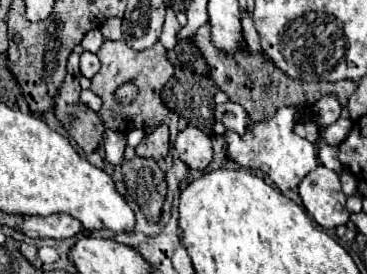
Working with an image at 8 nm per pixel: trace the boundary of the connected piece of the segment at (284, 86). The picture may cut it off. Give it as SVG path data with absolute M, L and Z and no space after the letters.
M203 24L195 36L191 38L193 44L199 48L203 58L209 64L211 70L211 80L219 90L223 90L231 102L243 106L251 120L263 120L275 114L279 106L291 106L291 104L303 104L311 106L315 104L325 92L335 92L337 84L327 84L327 82L303 82L297 78L287 76L283 70L279 70L263 52L253 52L247 48L243 40L243 48L235 54L229 54L225 50L219 50L213 46L211 40L211 24Z

